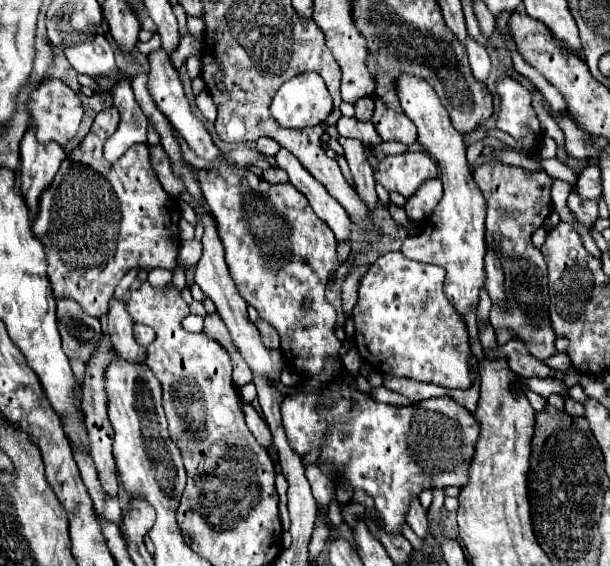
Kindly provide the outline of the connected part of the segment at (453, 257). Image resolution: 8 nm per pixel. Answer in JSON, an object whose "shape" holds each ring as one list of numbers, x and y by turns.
{"shape":[[400,73,396,83,396,93,402,103,402,111,414,125,418,127,418,145,436,159,440,169,440,179,444,183,444,197,436,205,434,213,424,221,422,231,416,237,406,237,402,245,402,253,408,259,420,259,446,269,446,283,444,293,456,311,464,317,472,305,478,305,480,291,484,289,486,269,484,269,484,255,486,255,486,201,472,179,470,167,466,163,466,145,462,141,462,133,454,129,448,111,444,109,442,101,436,97,436,91,428,81,422,77]]}

